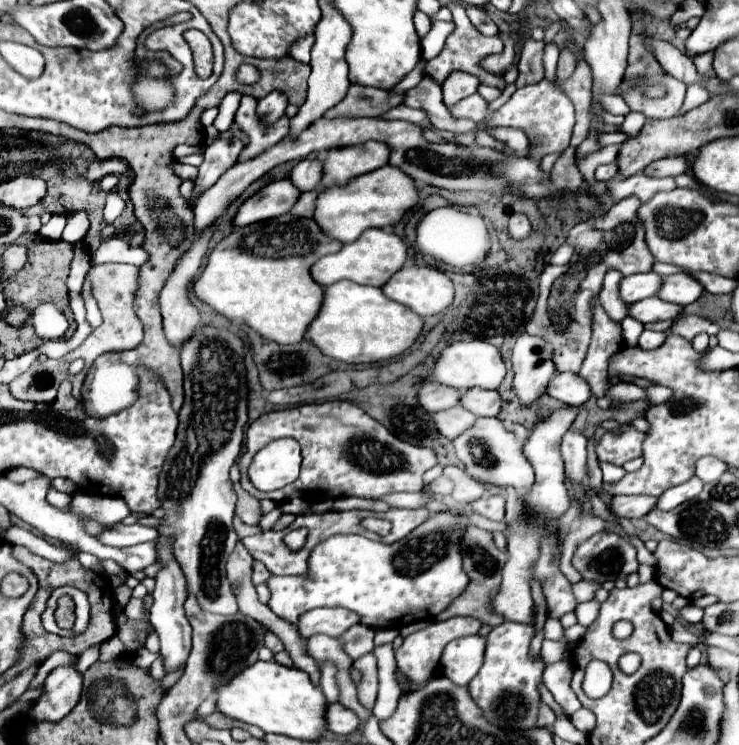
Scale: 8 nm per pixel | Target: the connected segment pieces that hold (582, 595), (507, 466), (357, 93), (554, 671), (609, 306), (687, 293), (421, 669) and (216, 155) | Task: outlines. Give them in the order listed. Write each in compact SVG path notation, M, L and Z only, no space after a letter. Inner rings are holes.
M578 581L572 585L572 593L576 597L578 603L584 603L584 601L590 601L590 597L594 595L594 591L598 589L600 585L598 583L586 583L586 581Z
M490 417L478 419L476 425L472 425L472 429L466 429L452 443L454 443L456 457L466 465L466 471L474 479L484 481L484 483L502 485L502 487L512 485L518 491L518 495L526 495L530 491L530 487L534 485L534 469L532 469L532 465L524 457L522 447L514 439L514 433L510 429L506 429L500 419L490 419ZM476 449L482 451L480 457L474 453Z
M350 85L346 97L338 105L328 109L324 117L328 119L332 117L380 117L382 113L390 111L398 103L400 103L400 97L390 91L376 89L376 87Z
M566 661L548 665L544 669L544 685L554 695L554 701L564 709L566 717L570 717L582 707L574 691L570 689L570 681L572 681L572 665Z
M608 271L606 279L604 279L604 289L600 293L600 303L602 303L604 311L616 323L620 323L628 315L626 303L622 303L618 299L618 283L620 283L620 279L622 279L622 275L618 271Z
M678 273L662 279L656 297L662 297L662 301L676 305L690 305L700 297L700 293L702 293L702 285L698 281L694 281L690 275Z
M450 617L446 621L432 621L426 629L420 629L412 635L408 635L403 640L402 647L396 649L396 663L398 669L404 671L406 675L432 675L438 669L438 661L442 657L444 647L458 637L466 637L466 635L476 635L480 631L482 623L476 617Z
M216 139L210 143L204 151L204 163L200 165L198 177L194 181L194 193L202 195L208 191L220 179L220 175L238 161L242 149L244 145L240 139Z

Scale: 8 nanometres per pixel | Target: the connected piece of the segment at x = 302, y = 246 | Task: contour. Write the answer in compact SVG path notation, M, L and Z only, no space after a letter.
M280 215L274 219L246 225L224 237L208 255L208 263L202 275L194 281L194 295L202 303L210 305L216 313L230 321L244 321L260 337L276 343L298 343L304 337L306 327L320 311L324 289L310 277L310 265L328 253L340 251L342 243L326 237L318 225L308 217Z

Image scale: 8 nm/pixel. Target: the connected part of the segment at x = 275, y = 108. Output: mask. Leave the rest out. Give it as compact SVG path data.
M272 91L268 93L264 99L258 101L258 115L262 121L268 121L268 123L274 123L276 119L280 119L286 111L286 95L280 93L280 91Z

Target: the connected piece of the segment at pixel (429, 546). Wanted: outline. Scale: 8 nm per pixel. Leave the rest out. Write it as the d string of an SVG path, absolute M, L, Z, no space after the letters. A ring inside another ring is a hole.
M440 511L432 515L428 521L418 525L408 537L396 541L392 545L384 545L378 541L370 541L360 535L336 535L312 551L308 563L310 569L302 577L270 577L266 587L270 589L268 607L282 619L290 623L298 623L300 615L316 609L316 607L346 607L360 615L360 623L372 629L400 629L412 621L430 619L440 615L460 593L468 587L468 575L464 573L462 553L460 553L460 537L464 529L470 525L470 517L466 513Z

